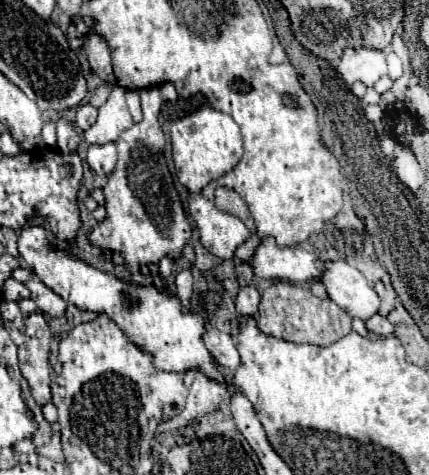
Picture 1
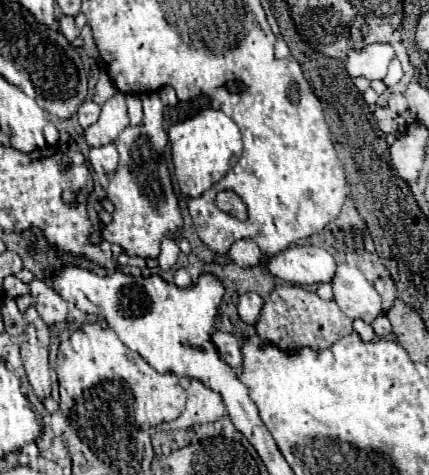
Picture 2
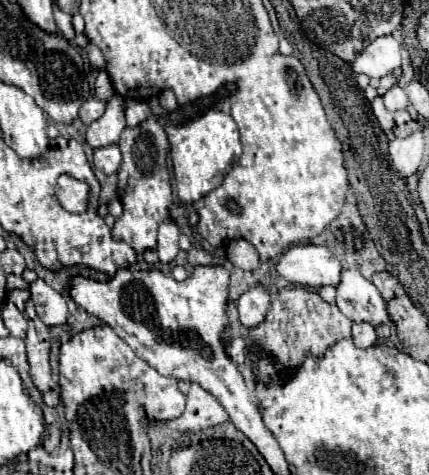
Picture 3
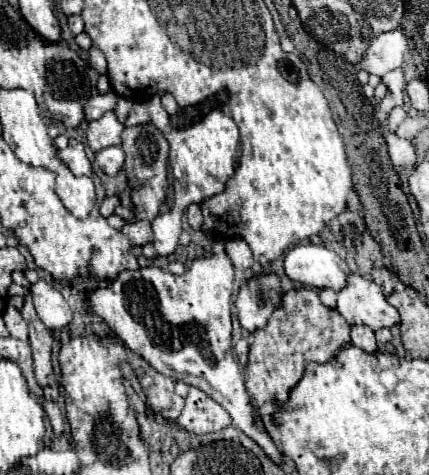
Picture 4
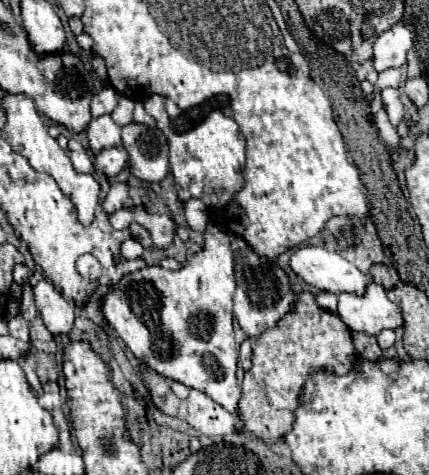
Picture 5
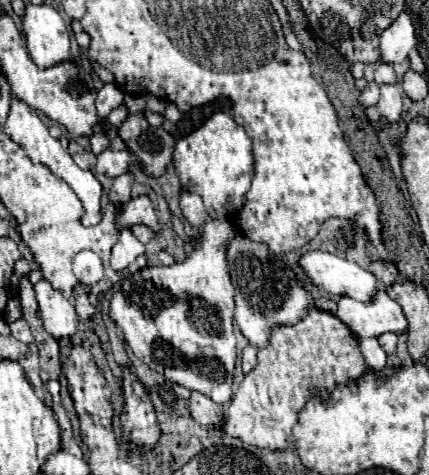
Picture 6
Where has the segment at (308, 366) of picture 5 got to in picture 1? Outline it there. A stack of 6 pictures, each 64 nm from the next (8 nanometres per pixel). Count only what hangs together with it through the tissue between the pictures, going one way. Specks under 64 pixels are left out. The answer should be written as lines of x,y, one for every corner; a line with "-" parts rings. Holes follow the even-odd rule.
280,280
262,292
258,316
260,316
258,324
260,324
262,332
272,334
276,338
296,342
296,344
328,346
332,342
338,342
342,336
346,336
352,330
350,316
340,306
332,304
332,300
328,300
328,298
322,300
322,298
314,296
304,286
296,286
286,280

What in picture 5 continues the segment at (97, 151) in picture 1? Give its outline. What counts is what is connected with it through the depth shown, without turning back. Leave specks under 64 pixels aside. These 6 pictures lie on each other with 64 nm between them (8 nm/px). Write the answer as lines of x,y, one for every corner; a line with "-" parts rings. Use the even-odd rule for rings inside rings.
106,148
96,154
96,168
106,176
118,176
126,166
128,154
124,148

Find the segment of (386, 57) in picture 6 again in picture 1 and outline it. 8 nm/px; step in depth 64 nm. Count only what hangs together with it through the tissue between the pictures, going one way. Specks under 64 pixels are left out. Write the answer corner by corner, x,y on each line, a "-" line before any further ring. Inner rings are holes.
346,48
340,60
336,60
330,68
340,76
346,86
352,86
354,82
374,86
388,72
384,52
370,48

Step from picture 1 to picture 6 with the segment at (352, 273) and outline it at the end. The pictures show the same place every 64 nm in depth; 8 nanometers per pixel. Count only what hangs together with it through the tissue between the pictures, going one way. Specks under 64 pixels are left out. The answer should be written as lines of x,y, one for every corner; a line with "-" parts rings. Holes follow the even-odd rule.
376,290
370,302
360,302
350,296
340,296
336,316
360,338
380,336
384,332
406,332
406,316
400,304
384,292

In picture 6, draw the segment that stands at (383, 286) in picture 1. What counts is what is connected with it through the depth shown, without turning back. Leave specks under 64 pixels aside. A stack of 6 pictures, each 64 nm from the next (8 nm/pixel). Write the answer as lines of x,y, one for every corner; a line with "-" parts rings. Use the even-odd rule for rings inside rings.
372,262
370,272
376,276
376,280
384,286
390,286
398,278
398,270
390,262

